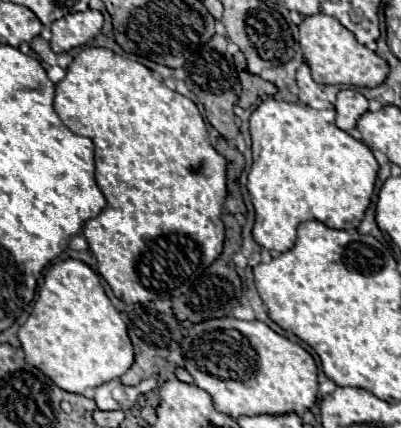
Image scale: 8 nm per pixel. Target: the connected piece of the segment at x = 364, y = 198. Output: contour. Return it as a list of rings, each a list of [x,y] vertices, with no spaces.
[[[262,101],[250,115],[252,167],[248,193],[254,205],[254,241],[268,251],[288,251],[302,221],[322,221],[330,229],[356,229],[370,205],[378,161],[372,151],[338,129],[334,109],[312,109],[304,103]]]

